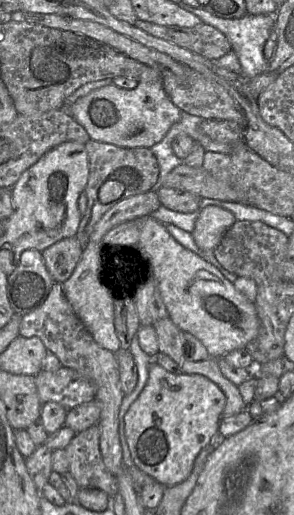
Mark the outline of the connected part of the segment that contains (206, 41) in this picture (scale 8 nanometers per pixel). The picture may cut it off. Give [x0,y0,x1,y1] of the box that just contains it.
[134,19,232,61]

